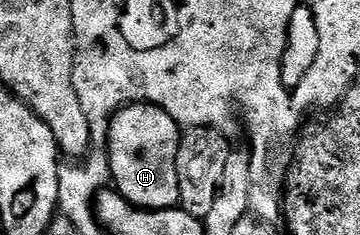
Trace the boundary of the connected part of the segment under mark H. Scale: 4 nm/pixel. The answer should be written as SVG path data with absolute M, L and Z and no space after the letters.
M126 104L109 122L109 175L116 191L136 208L163 210L180 205L177 159L183 129L154 104Z

